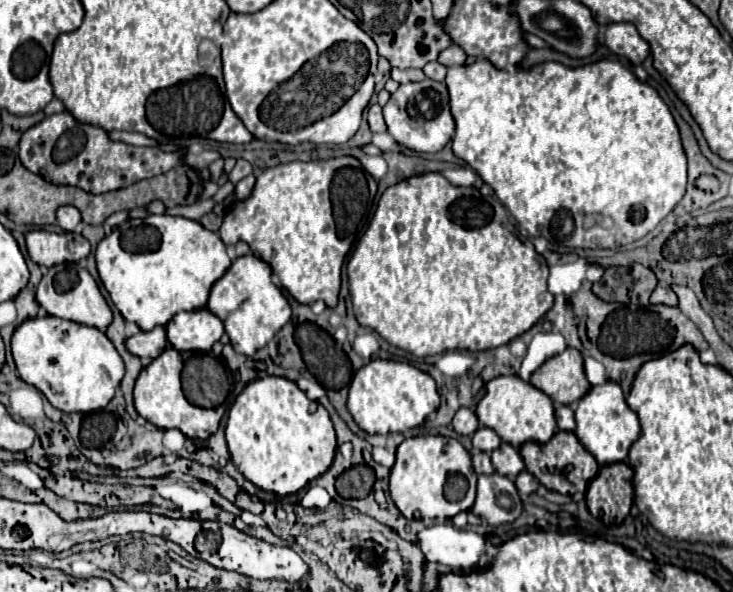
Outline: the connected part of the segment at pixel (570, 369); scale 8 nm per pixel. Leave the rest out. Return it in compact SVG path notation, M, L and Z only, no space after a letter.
M575 348L543 362L531 374L531 384L559 404L577 402L591 388L583 374L583 356Z

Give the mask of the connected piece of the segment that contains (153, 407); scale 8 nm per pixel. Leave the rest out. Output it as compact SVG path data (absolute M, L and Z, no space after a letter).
M165 348L161 356L157 356L149 366L145 366L135 382L135 408L145 420L153 422L161 430L177 428L191 440L207 440L219 428L219 420L223 418L225 408L219 406L219 408L205 410L193 406L183 396L181 390L181 366L183 366L181 354L175 348Z

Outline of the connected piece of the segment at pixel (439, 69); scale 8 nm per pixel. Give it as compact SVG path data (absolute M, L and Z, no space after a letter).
M429 62L425 68L423 68L425 76L431 78L431 80L437 80L437 82L443 82L445 80L445 74L447 74L447 68L439 62Z

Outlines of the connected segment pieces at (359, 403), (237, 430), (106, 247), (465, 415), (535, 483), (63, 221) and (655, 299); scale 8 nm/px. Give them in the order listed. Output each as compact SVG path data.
M375 358L361 366L349 384L347 408L361 430L367 434L405 432L419 426L429 412L439 406L439 392L435 380L405 362Z
M269 374L249 382L233 402L225 426L231 460L261 490L279 496L295 494L309 480L329 470L337 450L335 430L327 410L319 404L311 414L309 402L293 380Z
M149 214L143 220L133 218L127 222L129 226L125 230L115 228L97 244L95 250L99 278L105 290L109 292L109 298L113 300L115 308L123 314L123 318L135 322L141 330L151 330L155 326L165 326L171 320L171 316L179 310L203 308L213 282L231 266L231 258L227 256L227 248L221 242L221 238L215 232L207 230L201 222L187 220L183 216Z
M459 408L453 416L451 426L459 432L459 434L473 434L479 428L479 418L475 416L475 412L471 408Z
M523 470L523 472L519 472L519 476L515 478L515 486L519 488L519 492L531 494L531 492L535 492L535 490L539 488L539 480L537 480L533 474L529 474L527 470Z
M59 206L57 222L65 232L73 232L75 226L81 222L81 214L75 206Z
M657 286L651 294L651 304L667 304L667 306L677 306L677 296L669 286Z

